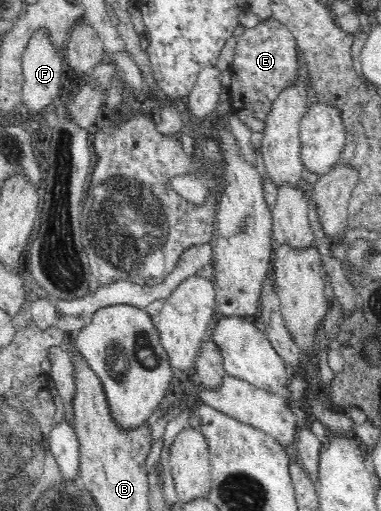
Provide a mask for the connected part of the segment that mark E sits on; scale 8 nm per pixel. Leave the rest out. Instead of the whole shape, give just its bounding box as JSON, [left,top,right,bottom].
[227,16,298,131]

